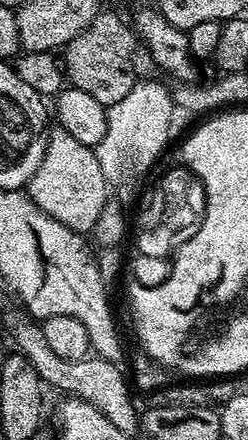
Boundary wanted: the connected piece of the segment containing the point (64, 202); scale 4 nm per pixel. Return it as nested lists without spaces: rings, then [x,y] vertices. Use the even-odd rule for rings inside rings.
[[[60,127],[50,130],[47,150],[37,171],[25,186],[25,192],[45,215],[65,223],[74,233],[90,234],[99,223],[99,216],[108,206],[109,184],[102,174],[92,146],[73,139],[69,131]]]

